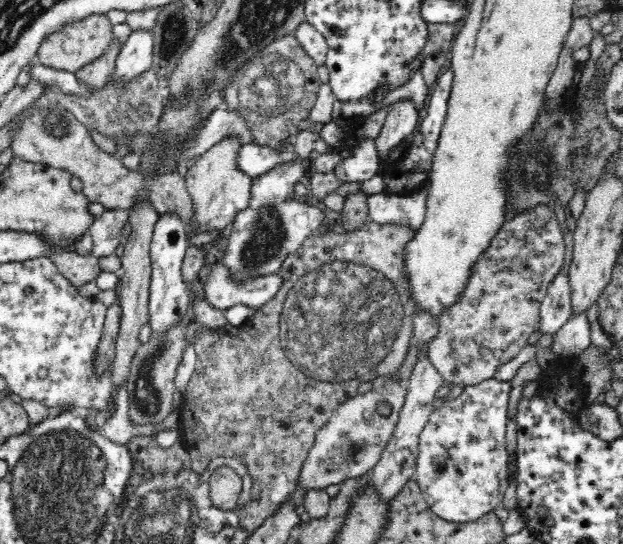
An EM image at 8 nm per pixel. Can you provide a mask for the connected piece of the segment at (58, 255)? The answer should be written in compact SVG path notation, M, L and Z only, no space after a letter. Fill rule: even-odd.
M53 251L50 255L52 261L57 265L59 271L69 278L76 287L81 287L101 273L99 258L89 252L81 255L75 251Z

